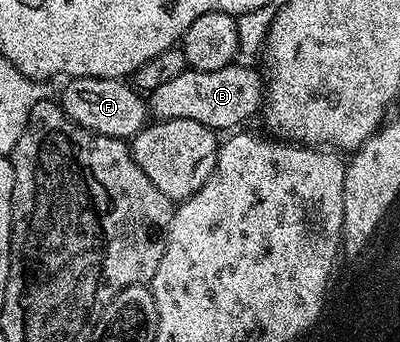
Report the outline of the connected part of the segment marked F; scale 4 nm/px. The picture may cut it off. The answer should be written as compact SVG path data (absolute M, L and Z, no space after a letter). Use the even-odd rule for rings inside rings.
M72 78L65 84L67 86L63 88L60 97L62 111L85 130L129 140L147 125L147 99L129 81L117 78Z

